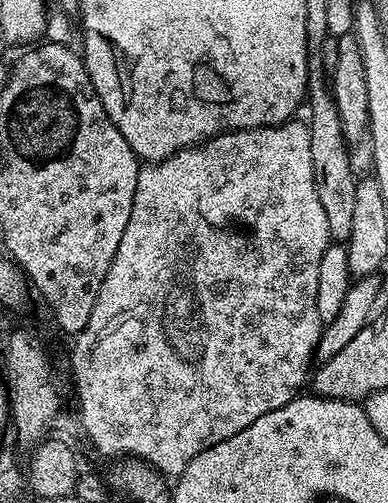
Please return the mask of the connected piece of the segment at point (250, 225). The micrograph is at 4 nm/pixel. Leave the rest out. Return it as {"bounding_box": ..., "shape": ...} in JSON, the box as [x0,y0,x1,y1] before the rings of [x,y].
{"bounding_box":[72,120,330,476],"shape":[[[289,120],[283,126],[259,126],[253,130],[230,130],[226,134],[219,134],[195,146],[188,146],[184,150],[174,152],[169,158],[160,162],[145,165],[138,176],[138,188],[134,192],[134,208],[130,212],[130,220],[126,223],[126,232],[122,232],[122,241],[118,243],[118,252],[114,252],[114,260],[110,264],[110,272],[106,272],[106,280],[102,280],[102,288],[98,288],[98,300],[94,300],[94,312],[90,312],[88,326],[75,335],[72,346],[72,378],[76,381],[76,402],[80,405],[80,426],[88,437],[88,442],[107,460],[116,460],[121,456],[140,458],[148,462],[165,476],[178,476],[206,448],[214,444],[222,444],[230,436],[242,432],[258,416],[266,416],[274,408],[282,408],[291,398],[301,393],[300,385],[307,383],[310,378],[310,367],[316,356],[316,345],[320,339],[322,323],[318,316],[318,264],[322,260],[322,252],[330,245],[328,225],[326,224],[326,211],[322,204],[318,204],[318,188],[314,188],[314,160],[310,156],[310,132],[303,121]]]}

